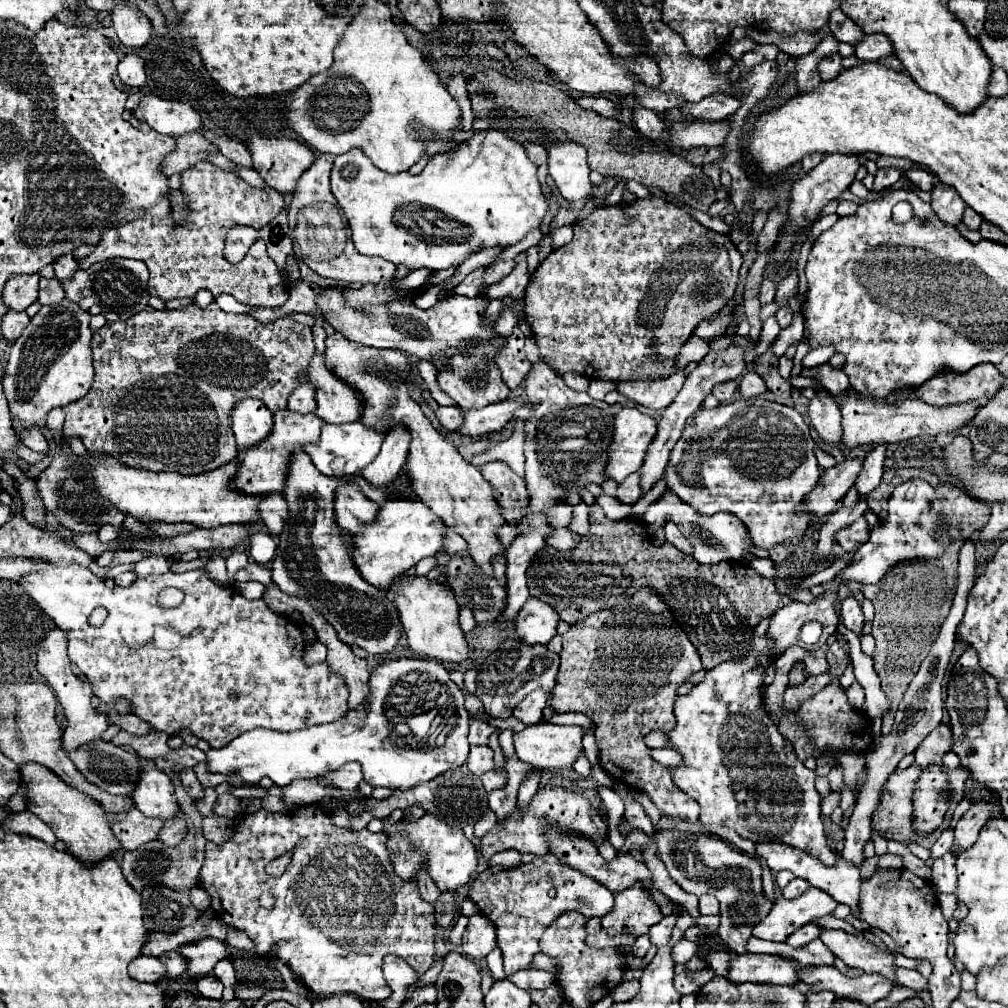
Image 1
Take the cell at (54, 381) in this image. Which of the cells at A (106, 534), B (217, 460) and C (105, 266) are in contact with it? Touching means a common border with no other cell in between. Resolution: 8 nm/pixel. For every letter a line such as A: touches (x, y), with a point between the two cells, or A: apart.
A: apart
B: touches (93, 374)
C: touches (78, 304)

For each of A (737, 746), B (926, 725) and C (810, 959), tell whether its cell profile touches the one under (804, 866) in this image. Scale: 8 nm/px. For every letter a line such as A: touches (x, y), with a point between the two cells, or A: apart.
A: touches (800, 849)
B: touches (850, 861)
C: apart

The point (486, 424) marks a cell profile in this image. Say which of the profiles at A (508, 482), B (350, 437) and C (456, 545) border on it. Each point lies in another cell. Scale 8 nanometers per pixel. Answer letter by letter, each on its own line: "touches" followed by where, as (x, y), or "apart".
A: apart
B: apart
C: apart

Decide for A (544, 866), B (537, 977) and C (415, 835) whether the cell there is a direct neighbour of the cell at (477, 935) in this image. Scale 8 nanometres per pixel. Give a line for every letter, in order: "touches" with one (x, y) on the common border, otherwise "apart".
A: touches (491, 924)
B: apart
C: apart

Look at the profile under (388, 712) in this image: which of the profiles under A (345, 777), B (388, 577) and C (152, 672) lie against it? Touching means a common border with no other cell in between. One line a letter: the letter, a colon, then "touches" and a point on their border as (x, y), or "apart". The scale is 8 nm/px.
A: touches (345, 764)
B: apart
C: touches (280, 730)

